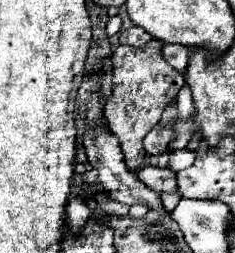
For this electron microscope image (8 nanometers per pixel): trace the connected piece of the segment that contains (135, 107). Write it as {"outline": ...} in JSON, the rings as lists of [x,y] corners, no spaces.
{"outline":[[[149,40],[141,50],[135,50],[131,46],[119,46],[111,60],[113,60],[113,92],[107,98],[107,104],[103,108],[103,116],[109,124],[109,130],[117,136],[121,142],[125,162],[129,168],[139,168],[145,156],[143,150],[143,138],[145,134],[159,122],[163,108],[173,102],[185,84],[185,78],[181,72],[173,70],[169,62],[165,62],[161,54],[161,40]]]}

